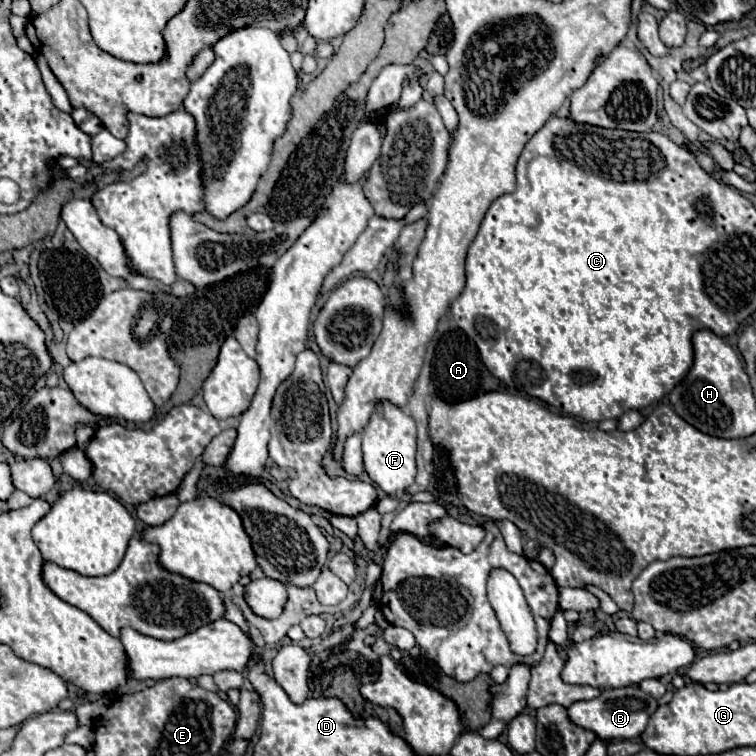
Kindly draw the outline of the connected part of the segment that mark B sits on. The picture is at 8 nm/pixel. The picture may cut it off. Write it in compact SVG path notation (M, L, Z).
M627 687L627 689L603 689L599 697L589 701L575 701L571 707L567 707L567 717L573 725L593 731L599 739L635 739L643 733L647 727L649 717L655 713L659 703L643 693L639 687Z

